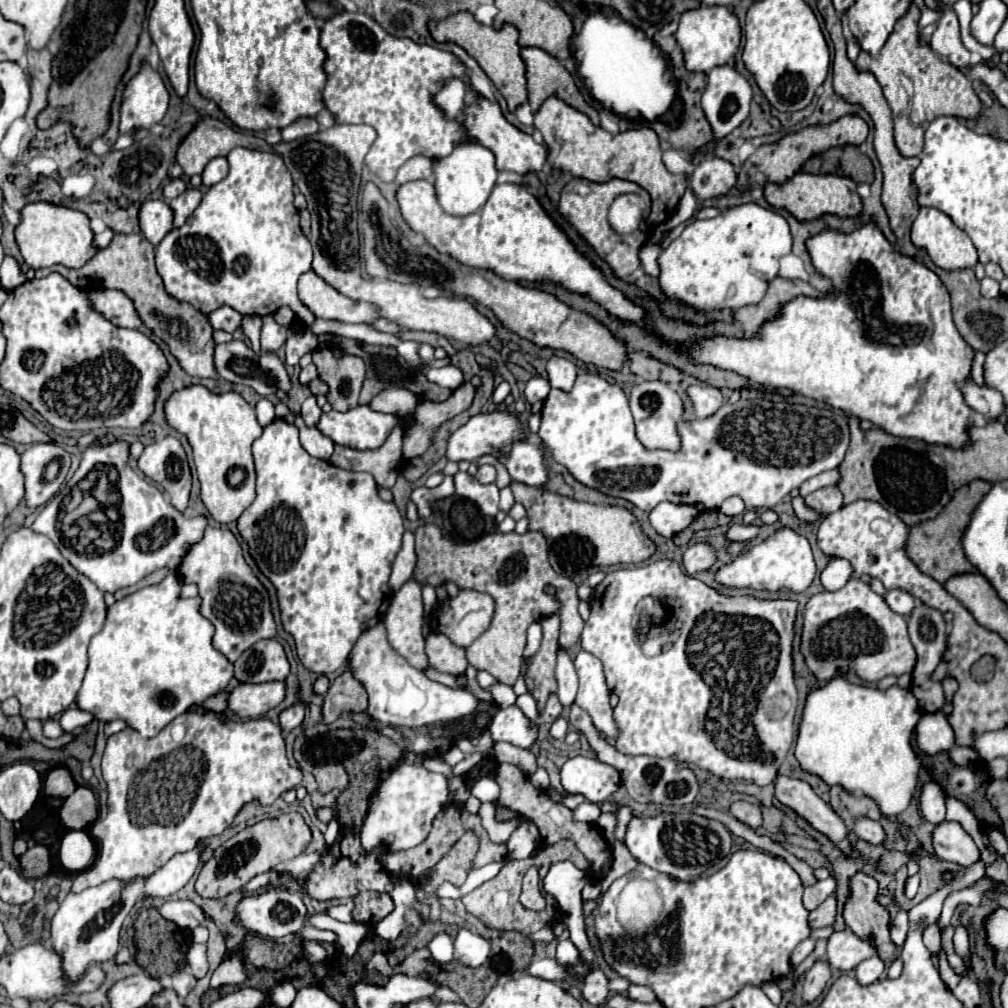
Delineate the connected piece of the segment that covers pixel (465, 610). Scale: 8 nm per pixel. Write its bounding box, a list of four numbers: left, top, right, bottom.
[428,590,494,648]

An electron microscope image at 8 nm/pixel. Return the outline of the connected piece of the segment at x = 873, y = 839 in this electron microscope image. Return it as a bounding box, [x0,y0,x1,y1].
[852,818,886,846]

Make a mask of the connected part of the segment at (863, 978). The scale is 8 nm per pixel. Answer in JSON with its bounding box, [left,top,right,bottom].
[856,956,884,986]

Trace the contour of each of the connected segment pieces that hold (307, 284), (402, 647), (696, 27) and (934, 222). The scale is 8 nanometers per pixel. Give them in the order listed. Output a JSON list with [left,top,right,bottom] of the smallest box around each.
[[298,270,374,324],[384,580,430,670],[676,6,742,72],[912,208,978,270]]

